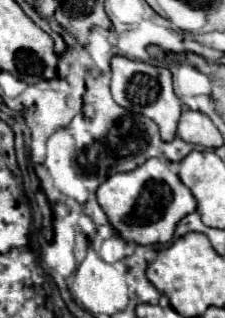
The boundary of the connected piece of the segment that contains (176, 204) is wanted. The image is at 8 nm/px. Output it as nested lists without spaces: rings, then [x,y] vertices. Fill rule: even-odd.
[[[149,159],[145,165],[129,173],[109,177],[103,185],[99,185],[97,201],[117,235],[135,245],[157,245],[171,241],[175,225],[197,207],[193,193],[181,183],[175,169],[161,159]]]

